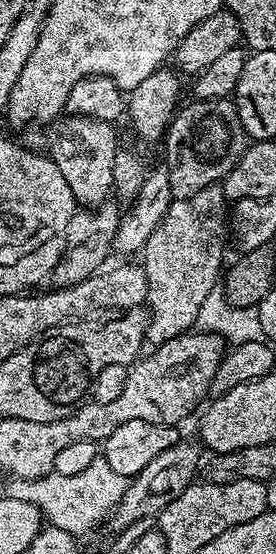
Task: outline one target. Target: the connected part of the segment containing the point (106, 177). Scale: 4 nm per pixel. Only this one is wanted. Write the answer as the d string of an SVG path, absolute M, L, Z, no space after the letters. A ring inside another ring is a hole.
M63 114L50 128L51 133L47 136L51 143L49 155L57 170L61 170L65 182L69 182L76 205L93 208L96 204L104 203L114 189L113 158L121 147L121 141L115 137L116 125L109 120L98 120L96 116Z

